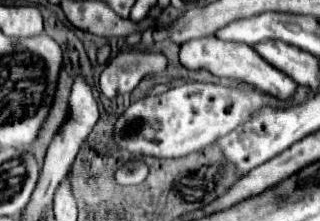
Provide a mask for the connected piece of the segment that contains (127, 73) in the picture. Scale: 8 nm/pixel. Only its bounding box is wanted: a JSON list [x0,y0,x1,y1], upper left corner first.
[100,52,166,96]

